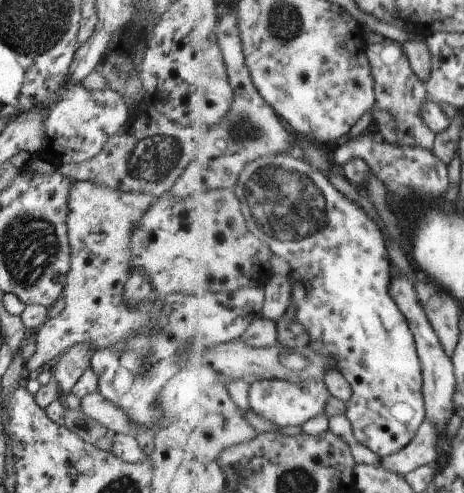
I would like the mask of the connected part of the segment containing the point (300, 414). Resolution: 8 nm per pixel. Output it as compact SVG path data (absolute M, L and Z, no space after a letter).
M262 380L252 384L250 390L250 401L252 409L259 416L271 422L283 426L304 426L319 414L327 410L329 398L332 392L329 390L326 381L303 382L299 386L283 386L278 380Z

